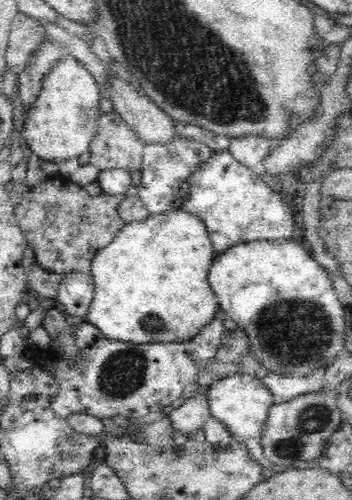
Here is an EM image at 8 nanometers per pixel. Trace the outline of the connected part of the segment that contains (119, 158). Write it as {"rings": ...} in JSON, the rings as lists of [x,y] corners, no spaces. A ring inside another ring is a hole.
{"rings":[[[118,110],[104,112],[100,117],[102,129],[92,143],[90,164],[101,171],[106,169],[126,169],[139,171],[143,167],[145,143],[122,118]]]}

